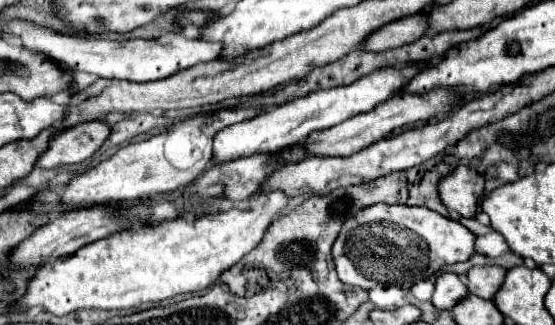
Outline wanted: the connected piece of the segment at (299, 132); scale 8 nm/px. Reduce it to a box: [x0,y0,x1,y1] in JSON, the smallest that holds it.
[213,65,419,163]

